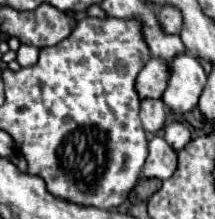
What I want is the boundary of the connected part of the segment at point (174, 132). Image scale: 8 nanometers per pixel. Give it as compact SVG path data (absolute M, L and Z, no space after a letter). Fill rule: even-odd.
M170 122L164 128L164 140L174 148L180 150L190 142L190 130L182 122Z

